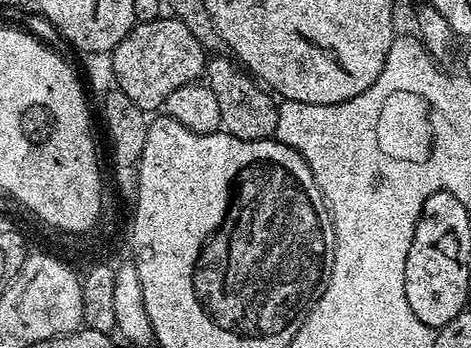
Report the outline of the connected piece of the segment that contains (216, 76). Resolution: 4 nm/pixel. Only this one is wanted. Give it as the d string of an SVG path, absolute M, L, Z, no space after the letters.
M224 53L209 58L206 63L206 82L210 89L214 89L214 98L222 112L220 126L228 134L246 141L275 136L278 125L277 100L235 58Z

